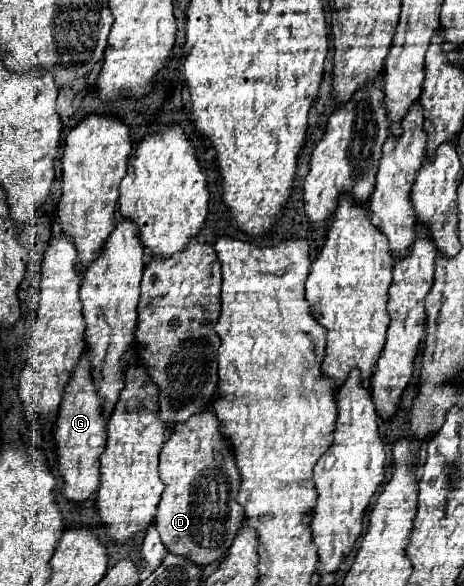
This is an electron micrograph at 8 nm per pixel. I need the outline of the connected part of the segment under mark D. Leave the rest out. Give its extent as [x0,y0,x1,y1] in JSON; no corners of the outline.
[155,396,245,566]

